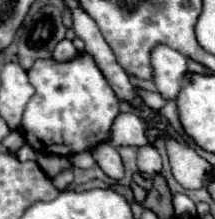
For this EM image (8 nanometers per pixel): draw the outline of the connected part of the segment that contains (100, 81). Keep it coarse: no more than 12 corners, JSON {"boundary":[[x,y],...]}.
{"boundary":[[88,54],[40,60],[20,128],[70,156],[108,140],[120,102]]}

